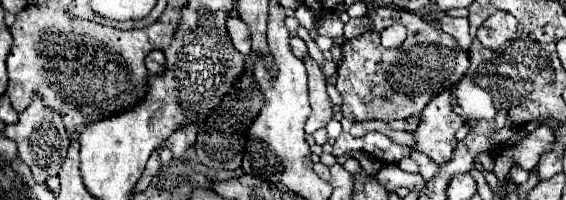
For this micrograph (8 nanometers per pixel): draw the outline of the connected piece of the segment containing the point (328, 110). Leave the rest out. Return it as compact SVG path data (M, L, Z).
M312 57L302 59L308 69L308 85L310 85L310 103L312 103L312 115L306 121L306 133L312 135L316 129L326 127L332 119L332 101L326 93L326 79L318 67L318 63Z

